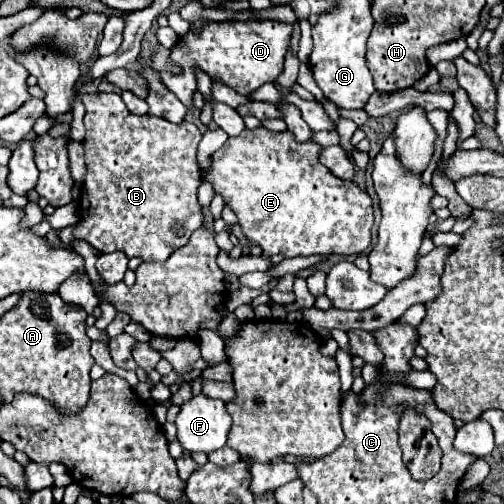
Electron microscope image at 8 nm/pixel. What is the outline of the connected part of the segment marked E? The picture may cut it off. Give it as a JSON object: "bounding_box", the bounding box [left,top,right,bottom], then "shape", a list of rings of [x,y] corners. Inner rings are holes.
{"bounding_box":[205,126,373,266],"shape":[[[263,126],[255,130],[243,130],[239,136],[229,138],[221,150],[213,154],[213,168],[205,174],[205,180],[213,182],[215,192],[225,198],[225,204],[233,208],[243,228],[243,234],[263,248],[263,258],[269,258],[277,266],[285,258],[311,256],[311,254],[361,254],[371,244],[373,226],[373,202],[365,190],[355,182],[335,178],[319,162],[319,146],[315,142],[299,144],[291,132],[271,132]]]}

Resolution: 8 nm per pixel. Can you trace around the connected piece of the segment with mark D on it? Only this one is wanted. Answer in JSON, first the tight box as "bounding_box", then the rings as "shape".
{"bounding_box":[159,20,291,108],"shape":[[[277,20],[263,22],[207,22],[201,32],[187,32],[171,48],[171,64],[181,68],[179,74],[161,70],[159,76],[163,84],[189,108],[193,106],[193,94],[197,92],[195,68],[203,70],[215,82],[223,82],[235,92],[247,96],[283,72],[283,62],[287,54],[287,44],[291,40],[291,24]]]}

